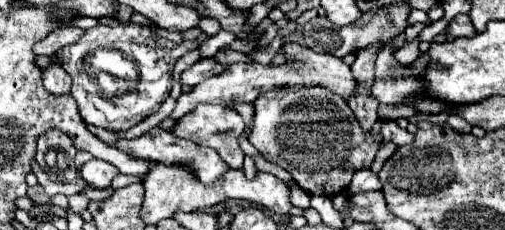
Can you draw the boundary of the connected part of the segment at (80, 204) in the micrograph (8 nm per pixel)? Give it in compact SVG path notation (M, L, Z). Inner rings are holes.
M81 194L68 196L68 200L70 209L76 214L80 214L86 210L89 204L87 197Z

